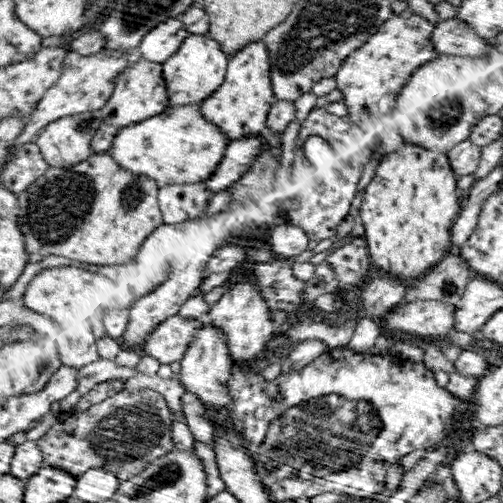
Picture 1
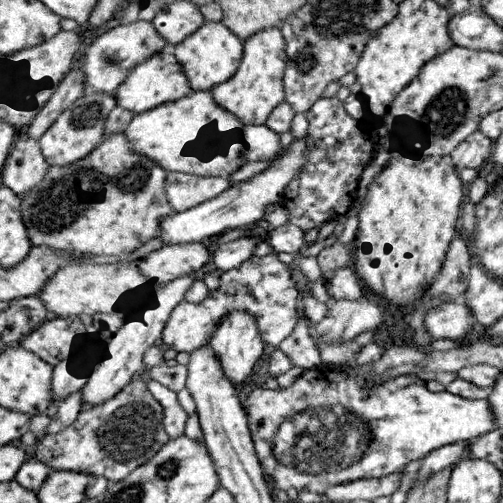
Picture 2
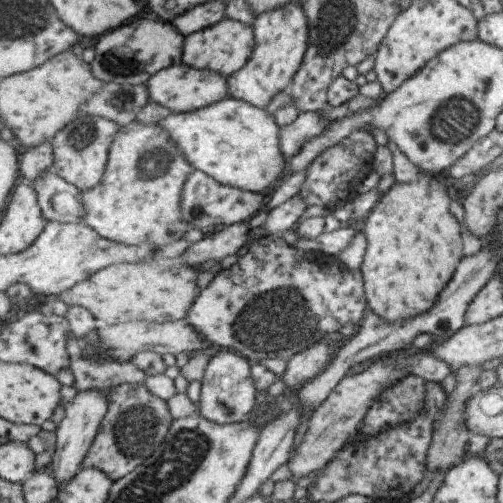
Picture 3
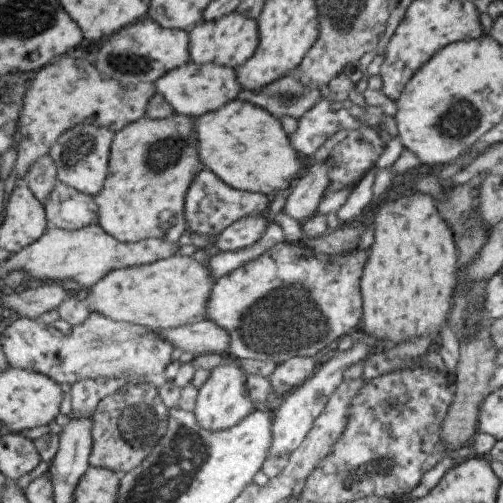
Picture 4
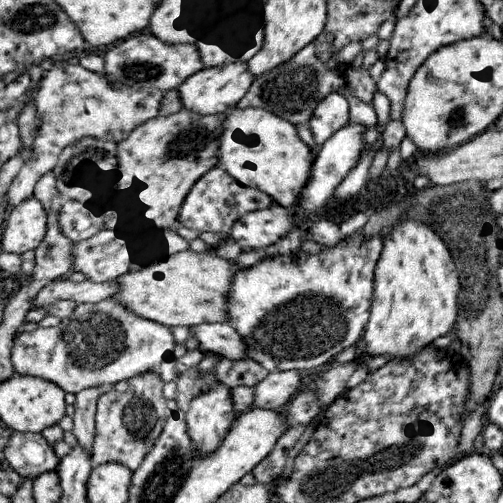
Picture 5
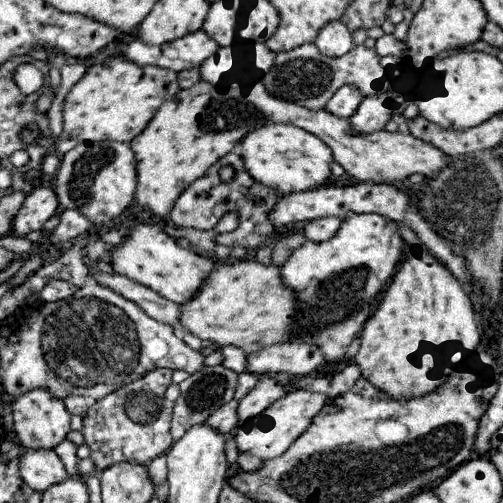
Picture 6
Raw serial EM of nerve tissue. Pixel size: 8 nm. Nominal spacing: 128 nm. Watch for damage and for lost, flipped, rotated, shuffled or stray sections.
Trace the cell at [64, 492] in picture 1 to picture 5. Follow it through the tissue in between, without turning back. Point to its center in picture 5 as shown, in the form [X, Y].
[110, 487]

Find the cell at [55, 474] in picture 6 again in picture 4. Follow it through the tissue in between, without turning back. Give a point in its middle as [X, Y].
[18, 457]

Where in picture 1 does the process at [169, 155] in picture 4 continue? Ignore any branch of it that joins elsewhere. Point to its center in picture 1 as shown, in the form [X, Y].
[95, 213]

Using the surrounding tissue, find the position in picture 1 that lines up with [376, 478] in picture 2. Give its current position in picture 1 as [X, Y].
[380, 475]

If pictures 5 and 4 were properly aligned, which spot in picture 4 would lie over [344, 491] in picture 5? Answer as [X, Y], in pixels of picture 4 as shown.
[352, 491]

